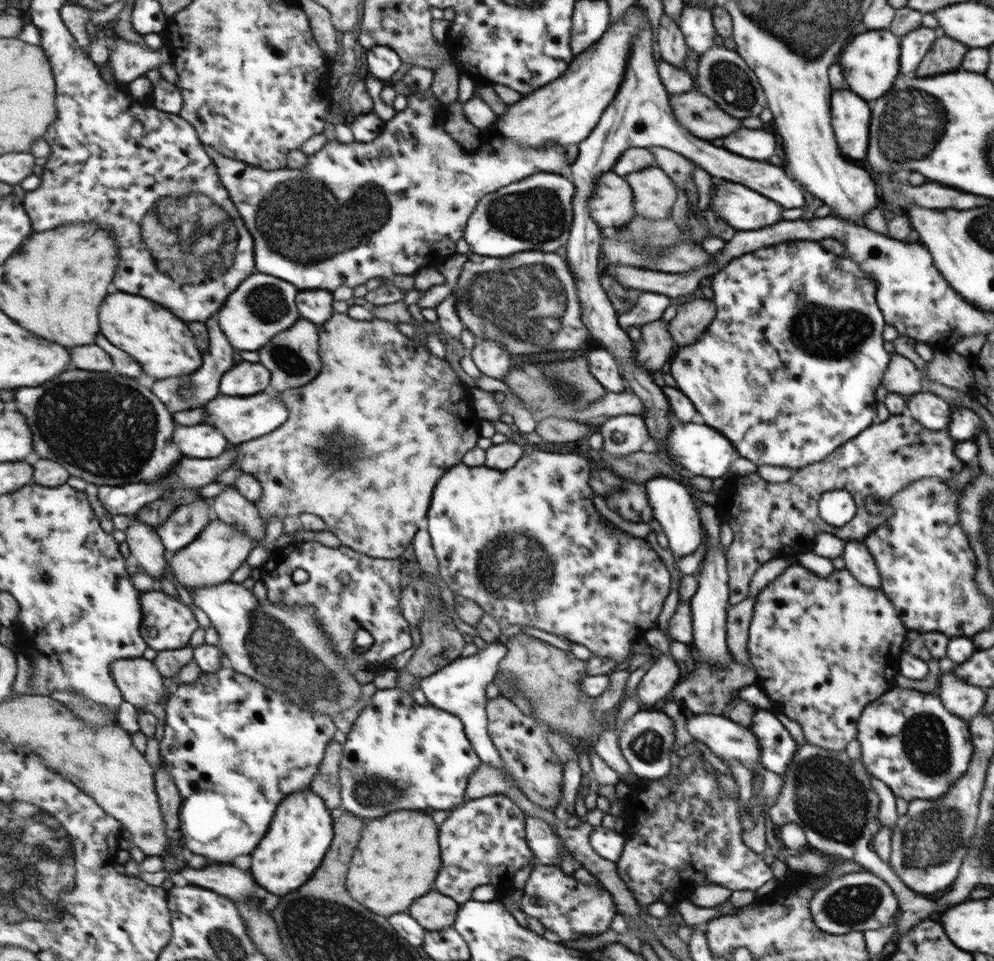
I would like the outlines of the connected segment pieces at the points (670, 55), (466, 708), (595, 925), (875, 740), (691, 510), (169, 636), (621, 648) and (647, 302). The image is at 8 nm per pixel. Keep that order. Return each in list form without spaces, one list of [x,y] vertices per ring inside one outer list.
[[[663,12],[659,17],[656,31],[659,58],[673,67],[684,67],[688,46],[676,21]]]
[[[494,641],[471,656],[457,657],[443,668],[436,670],[437,672],[433,672],[433,674],[425,676],[425,678],[419,678],[416,684],[418,684],[419,690],[422,690],[427,703],[445,709],[460,718],[466,737],[470,741],[470,746],[473,747],[480,762],[484,762],[491,768],[498,768],[504,774],[504,778],[511,780],[514,785],[515,782],[513,782],[512,776],[505,772],[499,753],[493,746],[486,731],[485,705],[487,698],[485,696],[485,686],[493,682],[495,674],[499,672],[499,661],[505,653],[506,646],[499,641]]]
[[[536,864],[530,871],[523,887],[520,910],[527,916],[535,918],[544,930],[553,932],[560,940],[579,940],[588,938],[585,934],[598,934],[611,928],[610,920],[617,914],[612,897],[601,884],[588,886],[579,884],[571,876],[566,876],[555,865]]]
[[[894,688],[893,690],[888,690],[883,693],[882,696],[876,698],[875,701],[871,701],[869,705],[866,705],[865,711],[862,712],[861,716],[858,718],[857,729],[857,736],[854,740],[857,740],[859,743],[859,761],[865,766],[867,774],[870,774],[873,780],[880,780],[897,798],[901,798],[901,800],[905,800],[905,802],[908,803],[915,798],[925,798],[931,801],[944,796],[944,794],[950,790],[951,785],[967,772],[968,764],[970,764],[972,754],[974,754],[974,746],[970,741],[971,734],[969,731],[969,723],[959,718],[957,715],[952,715],[950,711],[942,705],[942,701],[937,694],[921,693],[915,689]]]
[[[659,476],[647,480],[644,486],[646,487],[646,497],[649,499],[653,511],[653,517],[663,528],[665,537],[669,542],[668,549],[671,551],[671,556],[674,559],[681,558],[681,556],[687,556],[693,550],[697,550],[703,542],[703,536],[701,536],[702,523],[697,520],[695,504],[693,504],[691,496],[687,494],[687,490],[683,488],[683,485],[671,478]]]
[[[158,589],[143,592],[141,603],[144,614],[141,629],[145,632],[143,638],[146,638],[150,648],[158,652],[162,650],[177,650],[189,645],[193,632],[199,628],[199,622],[197,622],[195,614],[191,612],[189,607]]]
[[[540,450],[523,453],[521,459],[509,470],[491,469],[490,467],[456,465],[443,474],[434,489],[427,517],[426,532],[430,538],[436,561],[439,578],[447,585],[454,596],[462,596],[473,600],[483,612],[487,612],[499,624],[521,624],[532,626],[549,634],[555,634],[568,643],[582,644],[591,654],[599,658],[610,658],[615,662],[623,662],[630,654],[629,648],[635,640],[641,639],[645,630],[657,626],[657,614],[663,606],[663,600],[669,592],[669,572],[659,560],[659,556],[649,548],[649,544],[641,538],[633,538],[623,534],[609,522],[601,518],[601,514],[591,504],[591,487],[589,486],[591,466],[585,458],[577,458],[575,454],[551,454]]]
[[[641,291],[634,305],[618,315],[618,325],[625,330],[627,327],[640,327],[653,322],[660,318],[668,304],[669,297],[664,294]]]

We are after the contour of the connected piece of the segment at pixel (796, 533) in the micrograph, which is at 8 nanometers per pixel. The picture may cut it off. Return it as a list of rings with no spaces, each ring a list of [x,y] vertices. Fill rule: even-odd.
[[[890,415],[890,416],[889,416],[889,418],[887,418],[887,420],[885,420],[885,421],[884,421],[884,422],[880,422],[880,423],[877,423],[877,424],[875,424],[875,426],[871,426],[871,430],[863,430],[863,431],[862,431],[862,432],[863,432],[863,434],[859,434],[859,438],[851,438],[851,439],[850,439],[850,440],[851,440],[851,442],[847,442],[847,446],[843,446],[843,450],[837,450],[837,449],[835,449],[835,450],[834,450],[834,452],[833,452],[833,453],[831,453],[831,458],[825,458],[825,459],[824,459],[824,460],[823,460],[823,461],[821,461],[821,462],[815,462],[815,464],[814,464],[814,465],[809,465],[809,466],[805,466],[805,467],[803,467],[803,468],[802,468],[802,469],[797,469],[797,470],[796,470],[796,471],[795,471],[795,472],[792,472],[792,474],[790,474],[790,476],[789,476],[789,480],[787,480],[787,481],[785,481],[785,482],[781,482],[781,483],[771,483],[771,482],[765,482],[765,480],[763,480],[763,479],[761,479],[761,478],[759,478],[759,476],[758,476],[758,475],[757,475],[757,474],[756,474],[756,473],[751,473],[751,474],[747,474],[747,475],[745,475],[745,476],[740,476],[740,477],[736,477],[736,476],[734,476],[734,477],[731,477],[731,478],[728,478],[728,479],[727,479],[727,480],[725,480],[725,482],[724,482],[724,485],[723,485],[723,486],[722,486],[722,487],[721,487],[721,488],[720,488],[720,490],[719,490],[719,493],[718,493],[718,494],[717,494],[717,499],[716,499],[716,503],[715,503],[715,505],[711,505],[711,506],[713,506],[713,508],[714,508],[714,509],[715,509],[715,510],[716,510],[716,511],[717,511],[717,513],[718,513],[718,518],[719,518],[719,519],[720,519],[720,520],[721,520],[721,522],[723,522],[723,523],[725,523],[725,524],[727,524],[727,526],[729,526],[729,528],[731,528],[731,531],[733,531],[733,541],[732,541],[732,542],[731,542],[731,544],[729,544],[729,546],[727,546],[727,549],[726,549],[726,550],[725,550],[725,556],[726,556],[726,565],[727,565],[727,570],[728,570],[728,584],[729,584],[729,589],[730,589],[730,592],[729,592],[729,593],[730,593],[730,598],[729,598],[729,605],[732,605],[732,604],[737,604],[737,603],[740,603],[740,602],[741,602],[741,601],[743,601],[743,600],[745,600],[745,598],[746,598],[746,594],[747,594],[747,590],[748,590],[748,584],[749,584],[749,581],[750,581],[750,578],[751,578],[751,575],[752,575],[752,574],[753,574],[753,573],[754,573],[754,572],[755,572],[755,570],[757,570],[757,568],[759,568],[759,566],[761,566],[761,564],[763,564],[763,563],[764,563],[764,562],[767,562],[767,561],[768,561],[768,560],[771,560],[771,559],[777,559],[777,556],[779,556],[779,552],[781,552],[781,550],[791,550],[791,552],[804,552],[804,553],[805,553],[805,552],[811,552],[811,550],[812,550],[812,546],[813,546],[813,544],[814,544],[814,538],[815,538],[815,537],[816,537],[816,535],[817,535],[817,534],[818,534],[818,533],[822,533],[822,532],[824,532],[824,533],[827,533],[827,534],[831,534],[831,535],[833,535],[833,536],[835,536],[835,537],[837,537],[837,538],[839,538],[839,539],[843,539],[843,540],[849,540],[849,541],[859,541],[859,542],[861,542],[861,541],[862,541],[862,539],[863,539],[863,538],[864,538],[864,537],[866,537],[866,535],[867,535],[867,534],[868,534],[868,533],[871,533],[871,532],[872,532],[872,531],[873,531],[873,530],[874,530],[874,529],[875,529],[875,528],[877,528],[877,527],[878,527],[878,526],[879,526],[879,525],[881,525],[881,524],[883,524],[883,523],[884,523],[884,522],[885,522],[885,521],[886,521],[886,520],[887,520],[887,519],[888,519],[888,518],[889,518],[889,517],[890,517],[890,516],[891,516],[891,515],[892,515],[892,514],[893,514],[893,513],[894,513],[894,510],[893,510],[893,508],[891,508],[891,505],[890,505],[890,504],[889,504],[889,503],[888,503],[888,504],[887,504],[887,505],[884,505],[884,502],[883,502],[883,500],[889,500],[889,498],[890,498],[890,497],[893,497],[893,496],[894,496],[894,494],[895,494],[895,493],[899,493],[899,492],[901,492],[901,490],[903,490],[903,488],[906,488],[906,486],[907,486],[907,485],[909,485],[909,484],[910,484],[910,483],[911,483],[911,482],[917,482],[917,481],[922,481],[922,480],[923,480],[923,478],[939,478],[939,480],[944,480],[944,481],[947,481],[947,480],[949,480],[949,479],[952,479],[952,478],[953,478],[953,477],[955,477],[955,476],[956,476],[956,475],[957,475],[957,474],[958,474],[958,473],[959,473],[959,472],[960,472],[960,471],[961,471],[961,470],[962,470],[962,468],[963,468],[963,466],[965,466],[965,464],[964,464],[964,463],[963,463],[963,462],[961,462],[961,460],[959,460],[959,458],[956,458],[956,456],[955,456],[955,454],[954,454],[954,453],[953,453],[953,449],[954,449],[954,445],[955,445],[955,442],[953,442],[953,440],[951,440],[951,438],[950,438],[950,435],[949,435],[949,434],[948,434],[948,432],[947,432],[947,429],[944,429],[944,430],[939,430],[939,431],[933,431],[933,430],[928,430],[928,429],[927,429],[927,428],[926,428],[926,427],[923,427],[923,426],[921,426],[921,425],[919,425],[919,423],[917,423],[917,422],[916,422],[916,421],[913,421],[913,419],[911,419],[911,418],[910,418],[910,416],[909,416],[909,415]],[[830,490],[846,490],[846,491],[847,491],[847,492],[849,492],[849,494],[851,494],[851,496],[852,496],[852,499],[853,499],[853,502],[854,502],[854,507],[855,507],[855,508],[856,508],[856,509],[855,509],[855,512],[854,512],[854,515],[853,515],[853,518],[852,518],[852,519],[851,519],[851,520],[850,520],[850,521],[849,521],[849,522],[846,522],[846,523],[845,523],[845,524],[842,524],[842,525],[841,525],[841,526],[840,526],[840,527],[834,527],[834,526],[833,526],[833,525],[831,525],[831,524],[827,524],[827,523],[826,523],[826,522],[825,522],[825,521],[824,521],[824,520],[823,520],[823,519],[822,519],[822,518],[821,518],[821,517],[820,517],[820,516],[819,516],[819,515],[818,515],[818,500],[819,500],[819,499],[820,499],[820,494],[821,494],[821,493],[822,493],[822,492],[827,492],[827,491],[830,491]],[[867,496],[876,496],[876,498],[880,498],[880,501],[881,501],[881,503],[883,503],[883,506],[882,506],[882,507],[883,507],[883,509],[882,509],[882,510],[881,510],[881,511],[880,511],[880,512],[878,512],[878,513],[877,513],[877,514],[870,514],[870,513],[869,513],[869,512],[867,512],[867,511],[865,511],[865,508],[864,508],[864,507],[863,507],[863,504],[865,504],[865,498],[867,498]]]

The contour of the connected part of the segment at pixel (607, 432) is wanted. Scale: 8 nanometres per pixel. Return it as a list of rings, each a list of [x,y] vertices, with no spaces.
[[[633,414],[608,417],[597,432],[603,437],[602,450],[613,456],[638,452],[649,438],[645,420]]]

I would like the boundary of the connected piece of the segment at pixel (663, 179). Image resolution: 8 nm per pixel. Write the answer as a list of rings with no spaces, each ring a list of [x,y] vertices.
[[[647,167],[624,176],[633,191],[634,215],[665,219],[677,198],[674,182],[659,168]]]

